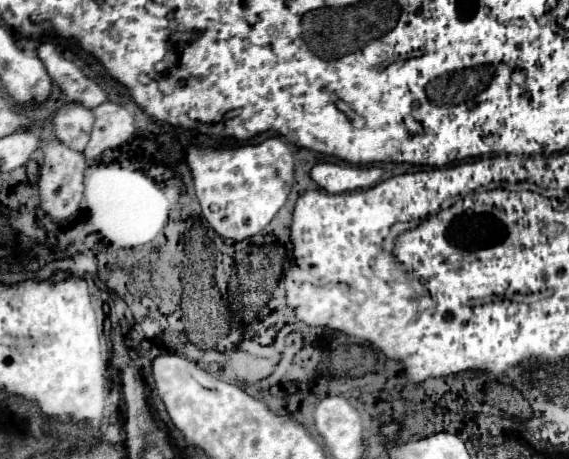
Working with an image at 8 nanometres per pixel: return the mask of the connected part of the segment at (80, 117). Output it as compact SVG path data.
M67 103L54 113L53 135L69 149L83 151L89 141L95 117L90 109L79 103Z

